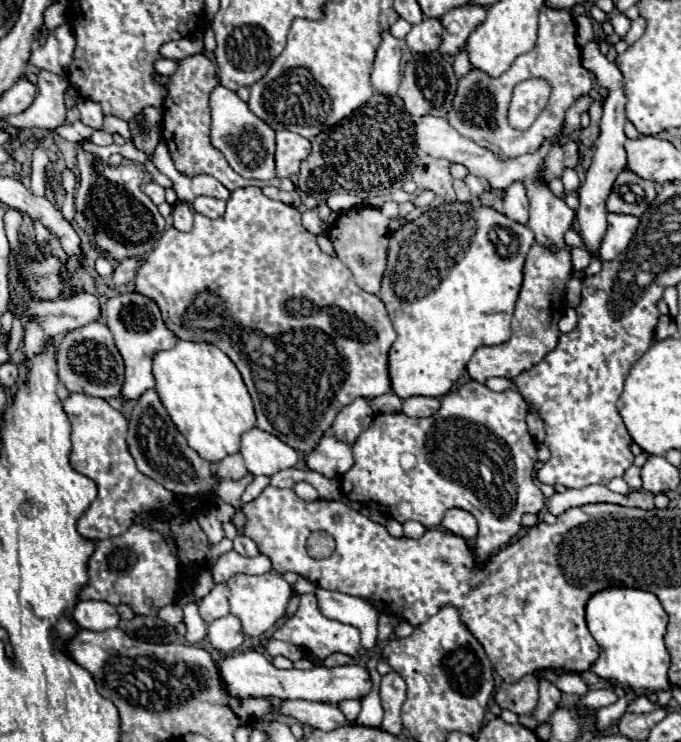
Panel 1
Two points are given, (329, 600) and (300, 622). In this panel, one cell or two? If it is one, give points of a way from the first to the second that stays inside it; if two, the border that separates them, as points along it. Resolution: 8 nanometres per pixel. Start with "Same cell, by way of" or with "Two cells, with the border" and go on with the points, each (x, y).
Two cells, with the border (314, 594), (319, 611), (327, 619), (334, 619), (347, 625), (355, 626), (360, 631), (362, 648)

